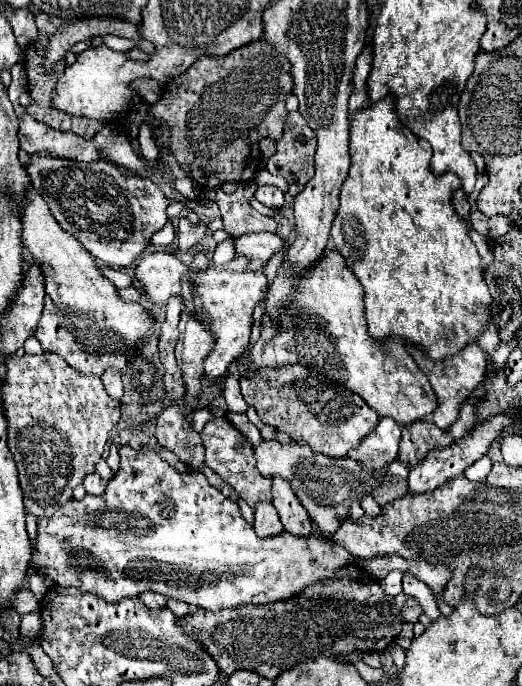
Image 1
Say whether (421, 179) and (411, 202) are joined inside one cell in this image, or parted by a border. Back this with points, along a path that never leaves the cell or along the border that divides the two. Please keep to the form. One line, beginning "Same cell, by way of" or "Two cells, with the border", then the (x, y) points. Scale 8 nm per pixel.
Same cell, by way of (413, 194)

